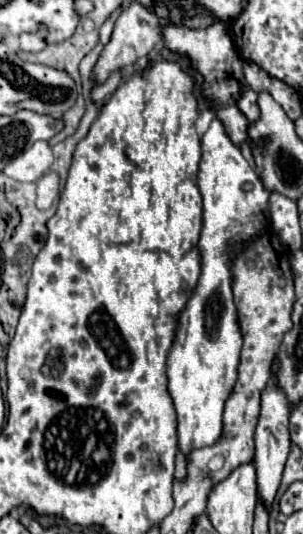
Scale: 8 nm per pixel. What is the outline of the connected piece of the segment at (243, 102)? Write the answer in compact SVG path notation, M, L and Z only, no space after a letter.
M245 89L245 93L243 93L243 97L239 99L239 109L245 113L245 117L249 119L249 121L257 121L259 119L259 107L257 107L257 93L253 91L253 89Z

